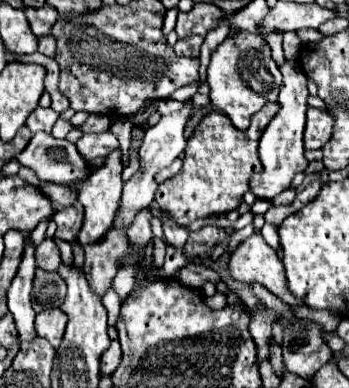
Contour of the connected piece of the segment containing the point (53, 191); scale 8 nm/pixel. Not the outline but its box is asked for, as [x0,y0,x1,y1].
[40,183,76,209]

